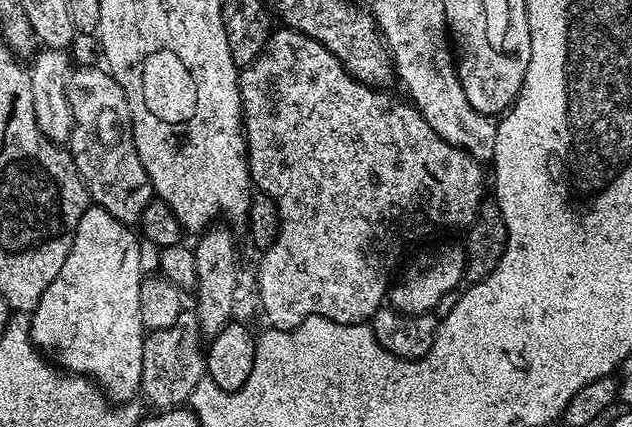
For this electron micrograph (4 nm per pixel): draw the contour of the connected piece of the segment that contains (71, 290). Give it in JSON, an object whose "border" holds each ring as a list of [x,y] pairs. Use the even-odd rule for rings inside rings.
{"border":[[[89,205],[85,212],[82,213],[81,220],[78,221],[77,231],[73,235],[73,243],[70,244],[70,253],[66,257],[66,262],[62,265],[62,270],[58,272],[58,277],[54,277],[54,281],[50,281],[50,289],[46,289],[46,293],[42,293],[42,301],[38,301],[38,305],[30,313],[32,343],[40,348],[41,352],[55,366],[69,373],[87,375],[101,391],[107,394],[109,400],[120,405],[133,400],[137,396],[140,390],[140,382],[142,381],[142,349],[144,348],[146,328],[143,325],[142,313],[139,311],[139,289],[142,280],[139,242],[141,243],[141,240],[138,238],[137,232],[129,224],[119,223],[114,217],[110,217],[110,213],[106,209]]]}

